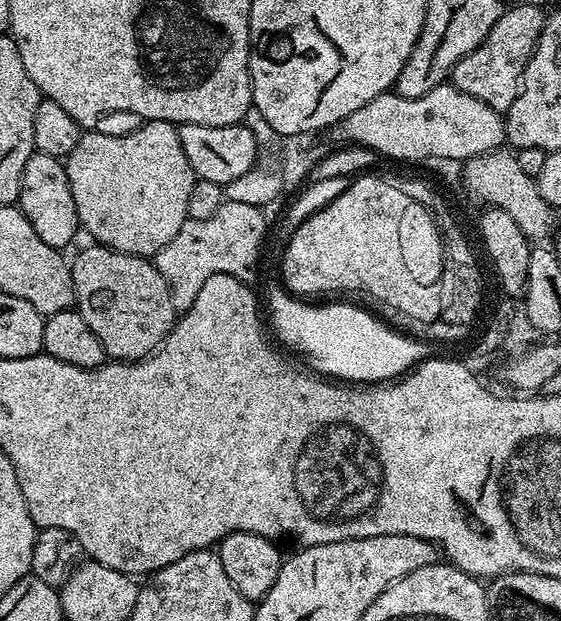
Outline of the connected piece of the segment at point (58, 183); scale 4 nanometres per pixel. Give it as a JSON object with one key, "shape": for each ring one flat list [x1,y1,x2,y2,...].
{"shape":[[36,151,26,161,26,169,22,169,22,185,18,206,21,213,34,225,34,233,46,241,46,245,57,249,64,246,81,230,78,209,74,205,74,193,70,193,70,177,68,168,61,160,50,157,46,153]]}

